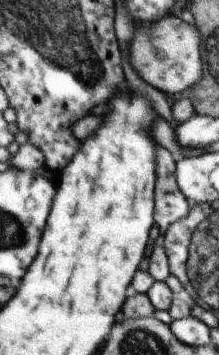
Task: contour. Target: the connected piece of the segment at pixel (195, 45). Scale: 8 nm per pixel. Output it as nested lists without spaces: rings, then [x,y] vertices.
[[[163,17],[155,23],[139,23],[131,43],[131,63],[135,71],[153,87],[161,89],[171,98],[175,93],[189,90],[203,75],[201,40],[197,27],[187,24],[180,17]]]

